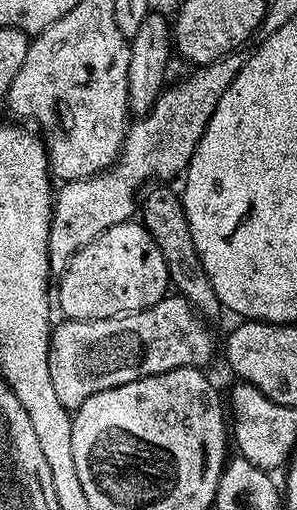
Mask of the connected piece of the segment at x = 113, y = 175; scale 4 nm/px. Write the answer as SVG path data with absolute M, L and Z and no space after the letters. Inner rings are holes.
M236 51L225 55L221 59L217 59L212 65L201 65L198 66L194 71L188 75L184 81L179 81L176 85L168 84L164 88L163 92L160 93L159 98L153 103L151 110L145 114L142 114L138 119L130 122L127 130L126 137L123 138L123 148L119 150L119 157L116 159L115 164L109 169L103 170L101 173L94 173L92 177L82 177L76 181L64 181L54 190L53 200L51 202L51 226L49 227L49 259L51 260L51 271L52 274L62 275L67 270L67 264L70 263L71 257L76 253L82 245L88 245L93 239L97 239L97 235L101 235L109 227L114 225L120 225L122 221L130 221L136 216L137 213L137 201L135 205L135 196L139 193L139 185L143 185L146 181L159 181L155 183L167 183L170 177L178 178L180 175L186 174L187 165L193 159L193 151L197 147L197 143L201 139L201 135L205 131L205 127L209 123L209 119L213 115L213 111L217 111L217 103L221 103L221 95L225 95L225 90L228 89L229 83L233 83L233 79L237 79L237 71L241 71L241 67L247 62L248 54L243 51Z

